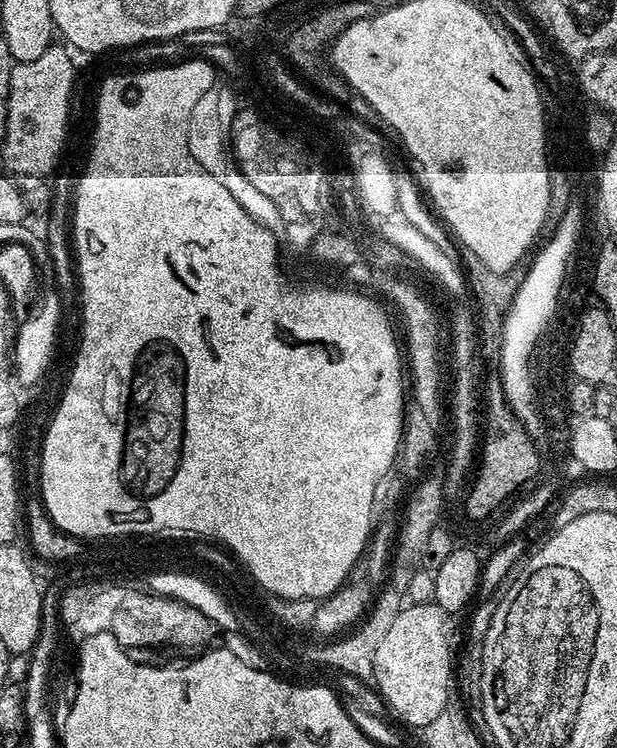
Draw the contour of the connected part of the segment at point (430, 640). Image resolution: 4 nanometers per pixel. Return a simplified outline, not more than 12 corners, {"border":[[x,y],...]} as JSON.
{"border":[[401,607],[374,654],[383,703],[416,730],[454,684],[452,620]]}

